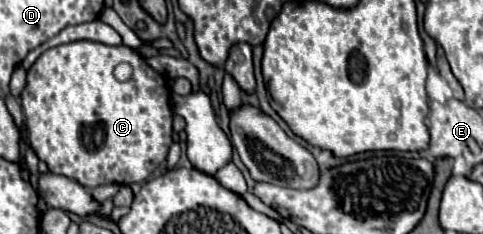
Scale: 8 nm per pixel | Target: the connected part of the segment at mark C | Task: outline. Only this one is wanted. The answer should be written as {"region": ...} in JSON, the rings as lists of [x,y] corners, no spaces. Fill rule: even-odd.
{"region":[[[79,40],[49,48],[29,70],[21,100],[29,130],[29,144],[37,152],[39,160],[43,160],[53,174],[73,178],[85,188],[95,188],[111,182],[145,182],[151,172],[167,158],[169,146],[173,144],[173,110],[169,104],[167,78],[155,72],[133,48],[127,46],[107,46],[99,42]],[[119,62],[129,62],[133,66],[131,80],[119,82],[113,78],[113,68]]]}

